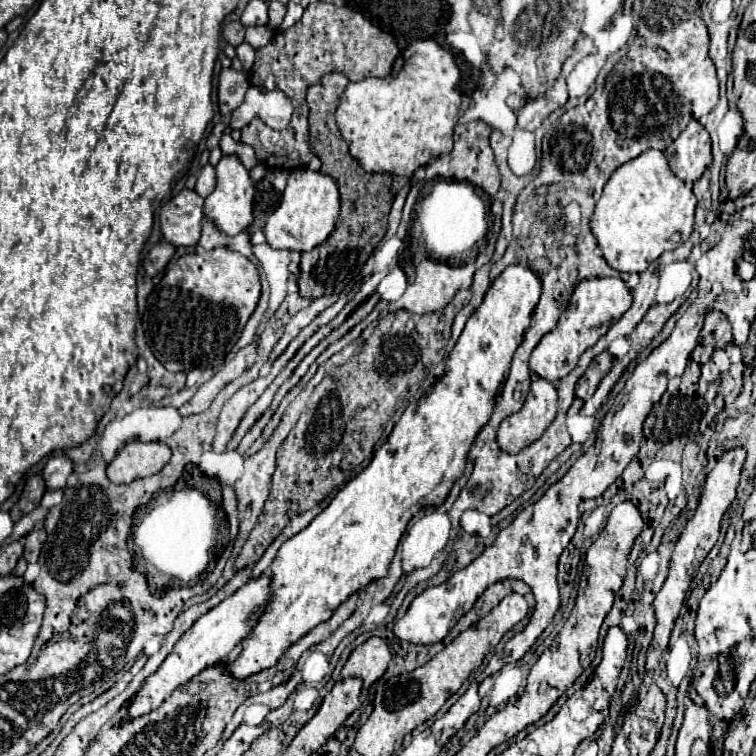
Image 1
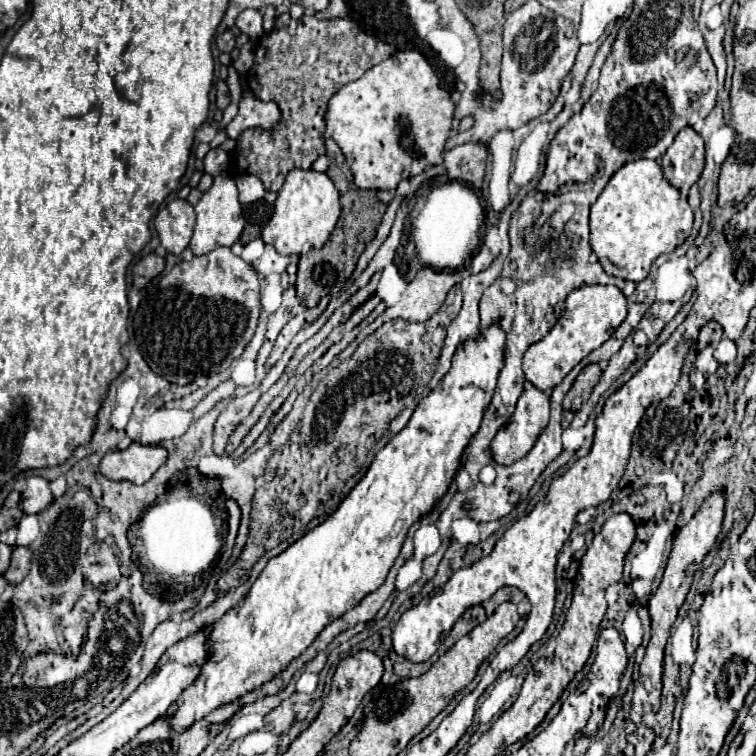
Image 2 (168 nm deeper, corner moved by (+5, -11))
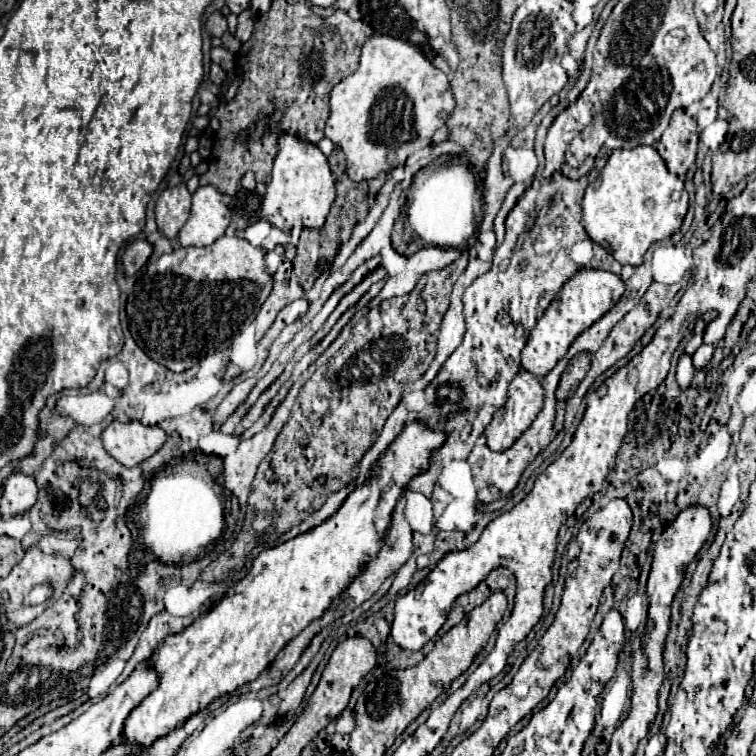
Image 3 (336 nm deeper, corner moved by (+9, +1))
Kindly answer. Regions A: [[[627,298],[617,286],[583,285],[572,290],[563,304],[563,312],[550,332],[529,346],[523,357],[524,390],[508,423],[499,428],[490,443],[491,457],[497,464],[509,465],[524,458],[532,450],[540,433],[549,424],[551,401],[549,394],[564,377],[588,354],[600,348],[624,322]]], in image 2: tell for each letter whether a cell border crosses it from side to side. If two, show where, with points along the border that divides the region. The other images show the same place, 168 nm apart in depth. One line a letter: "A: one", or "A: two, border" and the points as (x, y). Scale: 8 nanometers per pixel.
A: two, border (525, 381), (529, 380), (548, 394)

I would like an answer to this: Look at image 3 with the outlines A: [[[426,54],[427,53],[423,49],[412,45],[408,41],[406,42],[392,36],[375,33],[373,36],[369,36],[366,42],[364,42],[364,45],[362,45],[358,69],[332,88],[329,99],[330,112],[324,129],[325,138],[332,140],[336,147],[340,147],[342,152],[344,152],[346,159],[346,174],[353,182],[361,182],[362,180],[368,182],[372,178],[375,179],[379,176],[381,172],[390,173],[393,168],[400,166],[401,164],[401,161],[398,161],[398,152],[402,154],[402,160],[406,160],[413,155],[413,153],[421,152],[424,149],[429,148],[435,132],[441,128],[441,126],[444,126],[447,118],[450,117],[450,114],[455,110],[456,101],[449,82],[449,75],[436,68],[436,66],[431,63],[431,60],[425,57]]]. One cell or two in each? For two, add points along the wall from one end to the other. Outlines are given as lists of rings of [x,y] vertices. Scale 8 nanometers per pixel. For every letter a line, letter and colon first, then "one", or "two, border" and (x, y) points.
A: one

